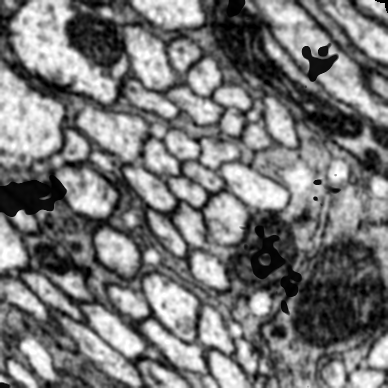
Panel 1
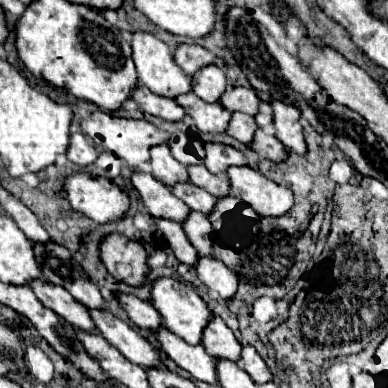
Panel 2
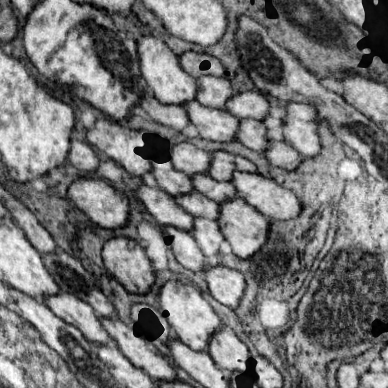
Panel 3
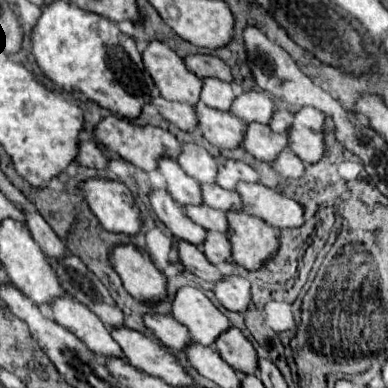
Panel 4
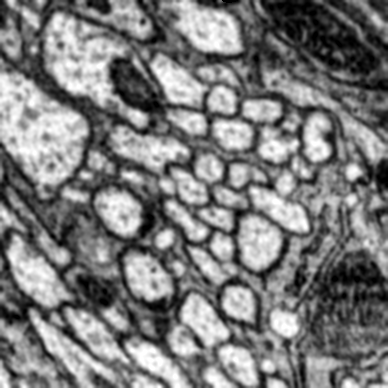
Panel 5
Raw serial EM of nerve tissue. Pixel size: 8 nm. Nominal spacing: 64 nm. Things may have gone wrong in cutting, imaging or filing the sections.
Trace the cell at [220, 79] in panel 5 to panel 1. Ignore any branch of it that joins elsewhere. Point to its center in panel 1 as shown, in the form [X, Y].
[183, 53]

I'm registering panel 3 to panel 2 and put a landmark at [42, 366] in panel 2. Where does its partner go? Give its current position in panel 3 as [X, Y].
[50, 371]

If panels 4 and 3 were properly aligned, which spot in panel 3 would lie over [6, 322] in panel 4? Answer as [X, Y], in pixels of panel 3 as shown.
[16, 325]

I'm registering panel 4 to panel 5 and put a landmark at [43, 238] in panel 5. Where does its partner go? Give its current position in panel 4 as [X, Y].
[45, 233]

